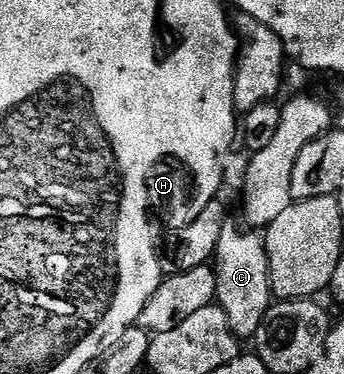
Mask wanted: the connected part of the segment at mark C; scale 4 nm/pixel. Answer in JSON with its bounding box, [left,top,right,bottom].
[215,223,273,340]

